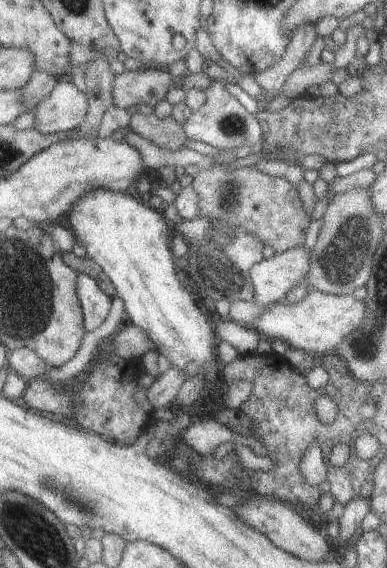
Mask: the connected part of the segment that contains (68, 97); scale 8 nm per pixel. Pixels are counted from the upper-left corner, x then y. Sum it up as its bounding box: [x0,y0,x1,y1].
[32,79,86,134]

